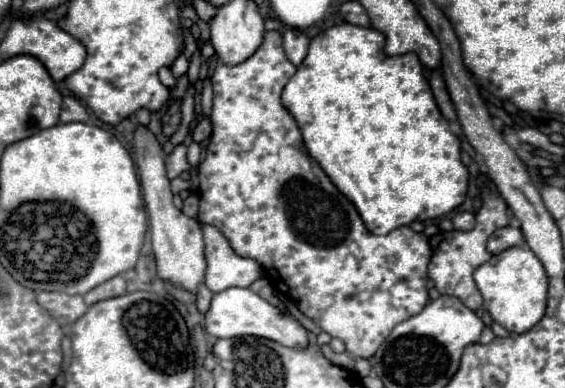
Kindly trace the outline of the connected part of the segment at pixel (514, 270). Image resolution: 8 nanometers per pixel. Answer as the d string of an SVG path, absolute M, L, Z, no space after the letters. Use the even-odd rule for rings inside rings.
M512 247L494 255L476 269L474 281L482 293L490 317L510 333L526 333L544 317L548 277L542 263L528 247Z

